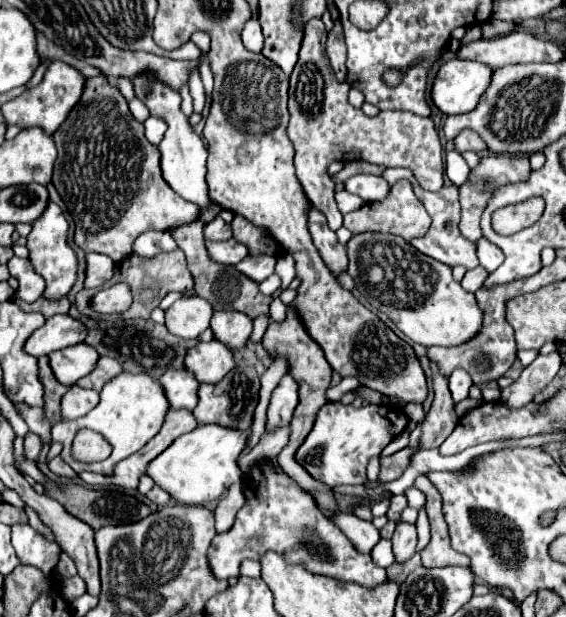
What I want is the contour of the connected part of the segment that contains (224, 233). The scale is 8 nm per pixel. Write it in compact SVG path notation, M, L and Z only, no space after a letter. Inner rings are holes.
M215 217L207 227L205 227L205 237L211 241L227 241L233 237L231 225L225 223L221 217Z

